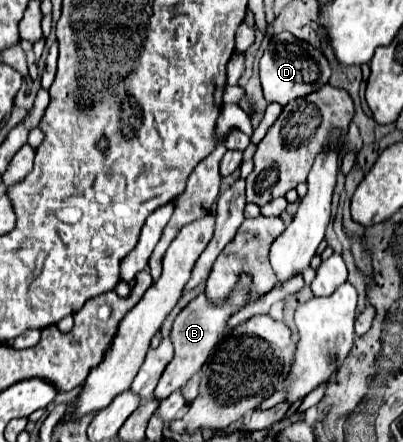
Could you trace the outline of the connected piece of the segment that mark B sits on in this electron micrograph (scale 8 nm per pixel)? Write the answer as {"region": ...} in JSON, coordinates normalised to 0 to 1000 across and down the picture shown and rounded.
{"region":[[[600,618],[600,627],[591,627],[581,654],[571,658],[571,667],[551,681],[551,690],[531,690],[511,663],[496,663],[486,676],[476,676],[452,708],[442,708],[427,749],[422,749],[422,771],[432,781],[432,808],[422,817],[422,826],[407,835],[397,867],[382,885],[387,903],[412,903],[427,885],[447,880],[476,848],[486,848],[501,826],[511,821],[516,803],[526,799],[531,781],[541,776],[541,767],[556,758],[556,749],[566,744],[566,722],[591,708],[600,695],[610,695],[610,686],[620,681],[620,649],[625,649],[625,627],[615,618]]]}

